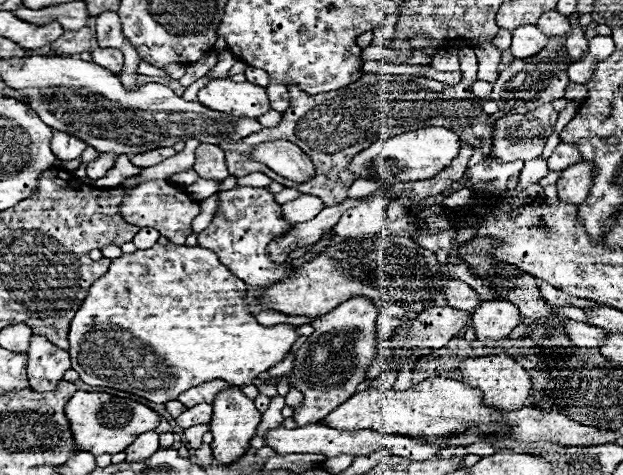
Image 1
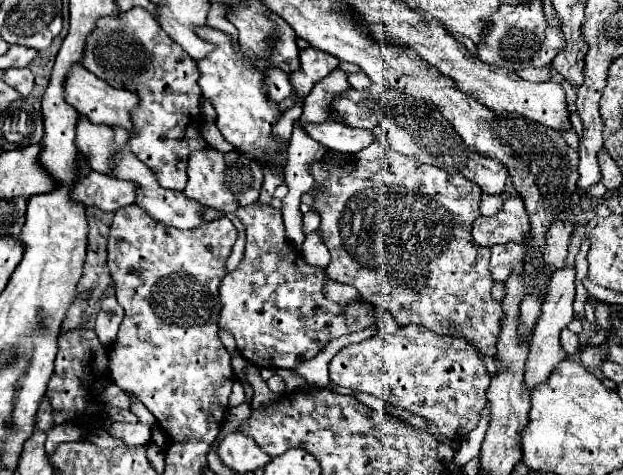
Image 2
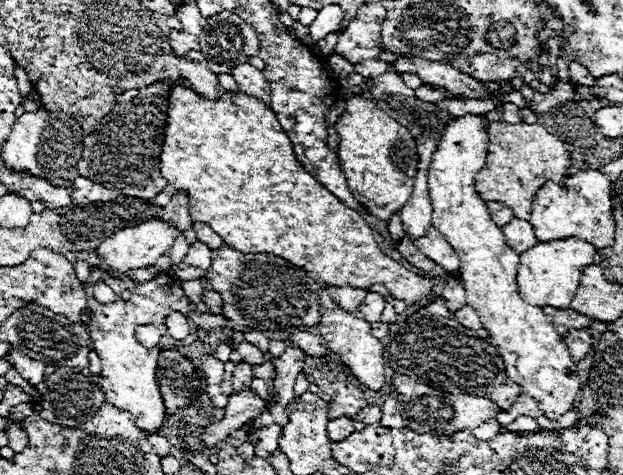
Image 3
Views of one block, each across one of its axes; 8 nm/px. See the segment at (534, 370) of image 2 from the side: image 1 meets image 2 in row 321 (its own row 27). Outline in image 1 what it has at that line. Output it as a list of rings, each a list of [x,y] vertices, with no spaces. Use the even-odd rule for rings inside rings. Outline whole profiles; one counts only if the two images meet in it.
[[[556,10],[544,12],[540,16],[538,26],[548,36],[568,36],[568,32],[570,32],[570,20],[566,16],[562,16],[560,12],[556,12]]]

